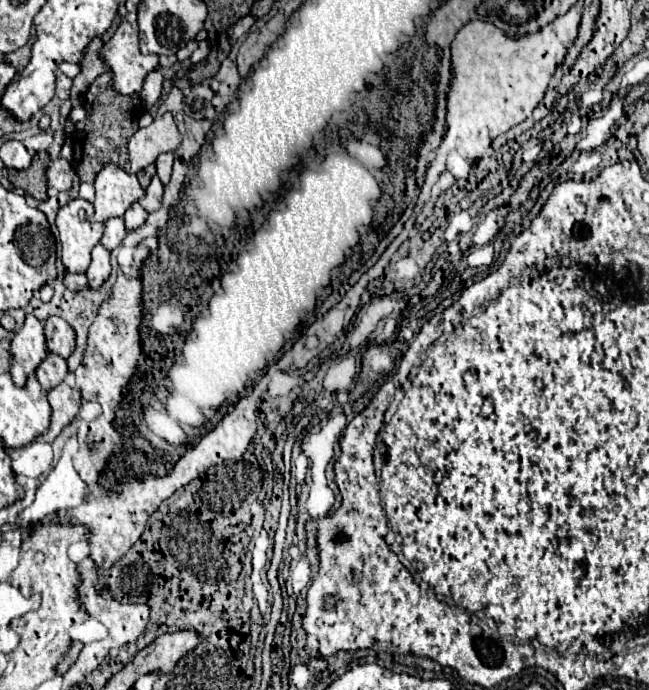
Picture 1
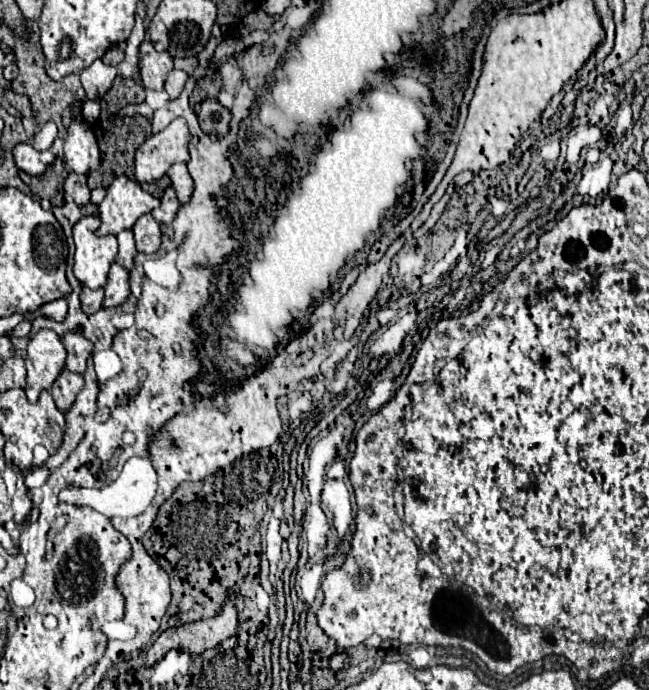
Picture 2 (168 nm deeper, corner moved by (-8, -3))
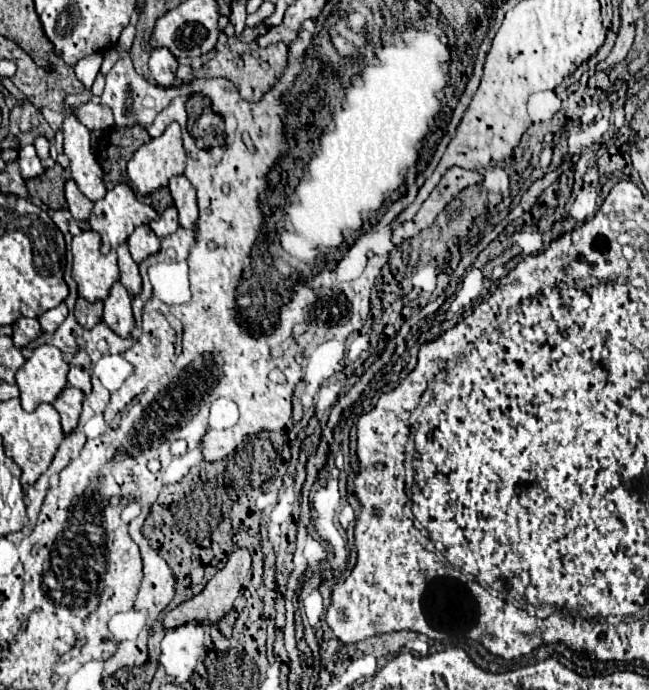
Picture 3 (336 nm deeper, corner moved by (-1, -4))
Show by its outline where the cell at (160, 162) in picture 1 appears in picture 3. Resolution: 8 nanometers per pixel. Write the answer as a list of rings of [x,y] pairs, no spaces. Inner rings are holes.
[[[179,175],[179,177],[173,177],[169,181],[169,189],[171,189],[171,195],[175,199],[175,207],[179,211],[181,227],[193,229],[197,223],[197,215],[199,215],[193,185],[189,183],[189,179],[185,175]]]

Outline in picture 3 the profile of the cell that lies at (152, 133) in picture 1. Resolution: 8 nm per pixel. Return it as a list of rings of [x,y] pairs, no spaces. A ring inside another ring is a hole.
[[[171,123],[163,135],[141,145],[127,163],[127,175],[129,175],[131,183],[135,185],[137,193],[141,193],[141,195],[149,195],[161,187],[167,187],[169,179],[173,175],[181,175],[183,171],[185,171],[185,149],[181,143],[179,123]]]

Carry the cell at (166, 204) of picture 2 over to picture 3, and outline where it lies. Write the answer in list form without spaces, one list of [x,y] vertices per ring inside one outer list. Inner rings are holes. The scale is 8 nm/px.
[[[171,205],[171,207],[167,207],[167,209],[159,215],[159,219],[157,219],[157,221],[151,221],[151,223],[149,223],[149,227],[153,229],[153,233],[155,233],[159,239],[163,239],[163,237],[167,237],[167,235],[175,233],[175,231],[177,231],[177,227],[179,227],[177,209],[175,209],[173,205]]]

